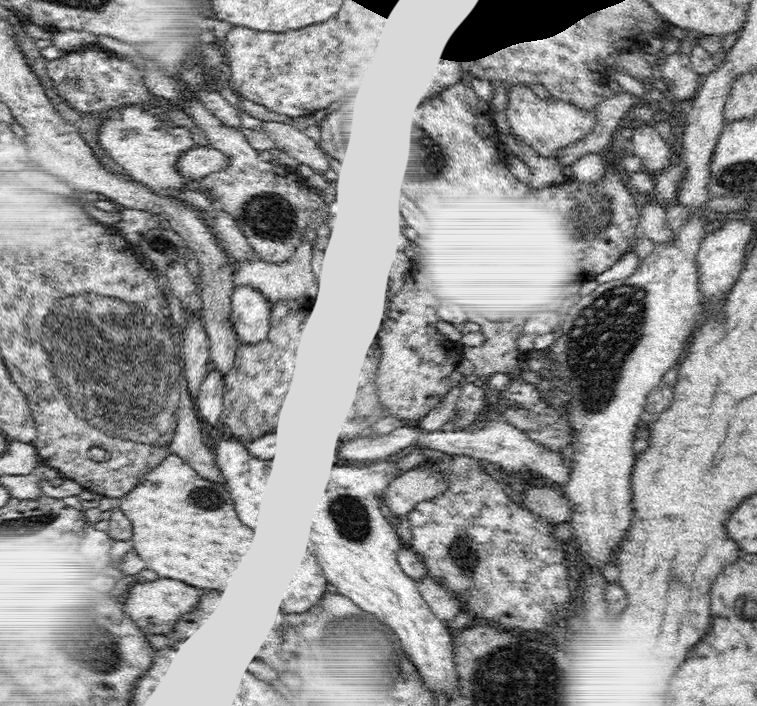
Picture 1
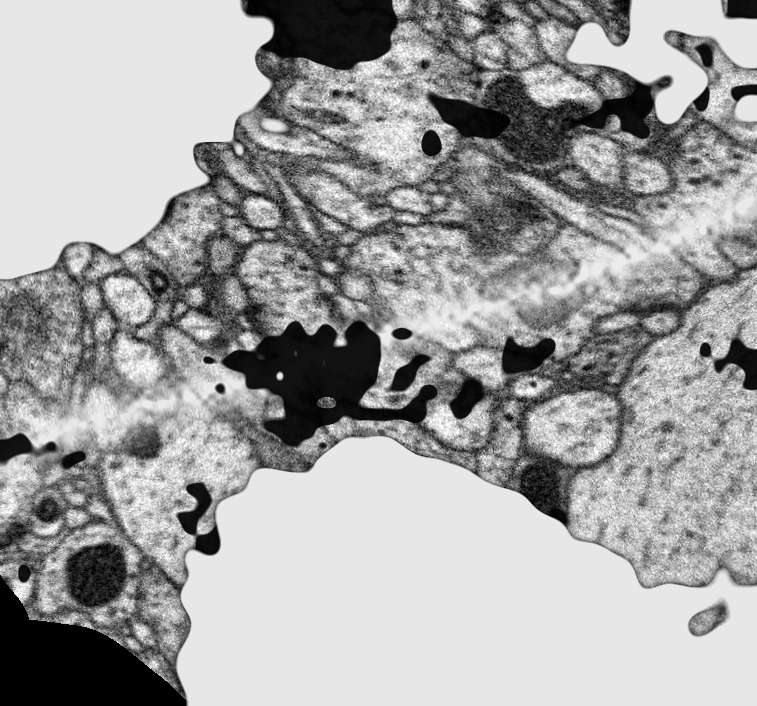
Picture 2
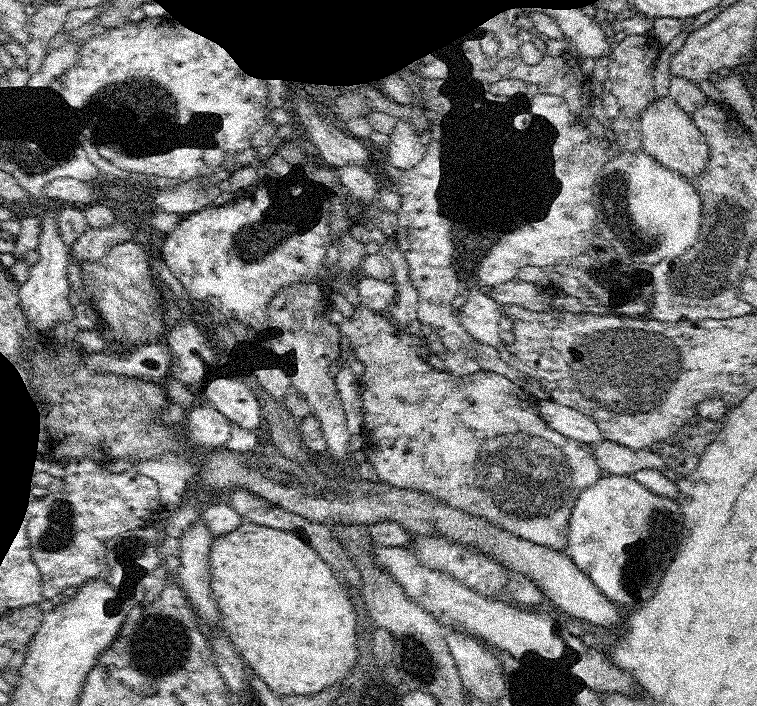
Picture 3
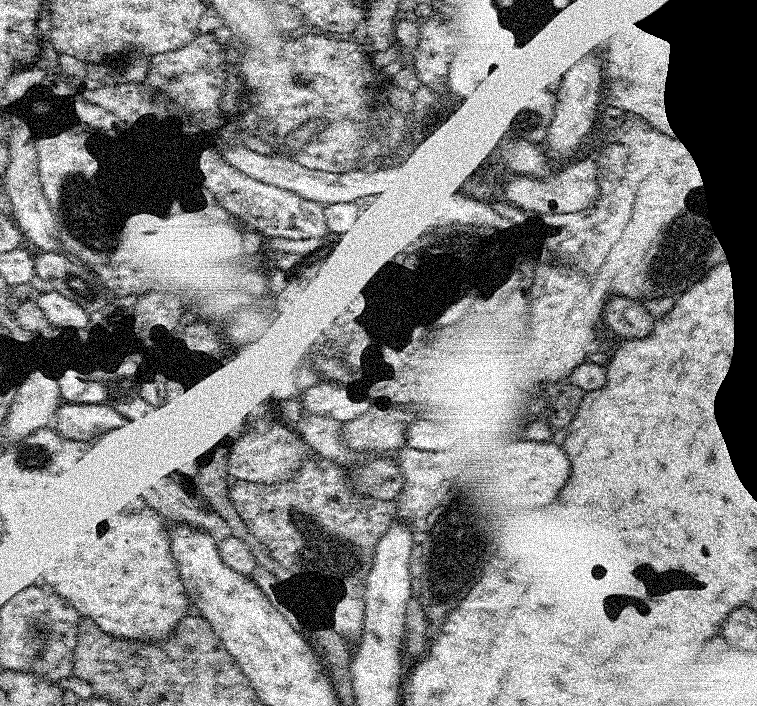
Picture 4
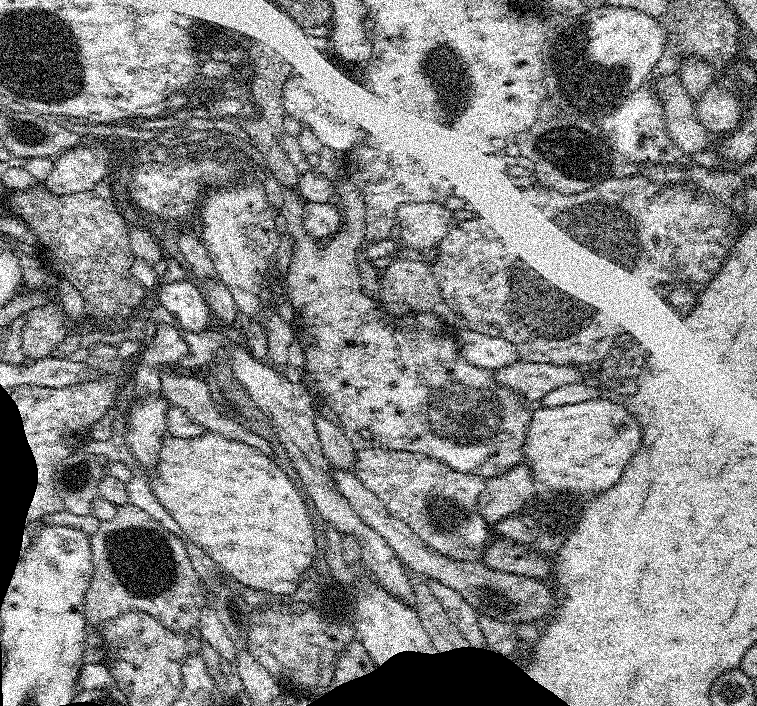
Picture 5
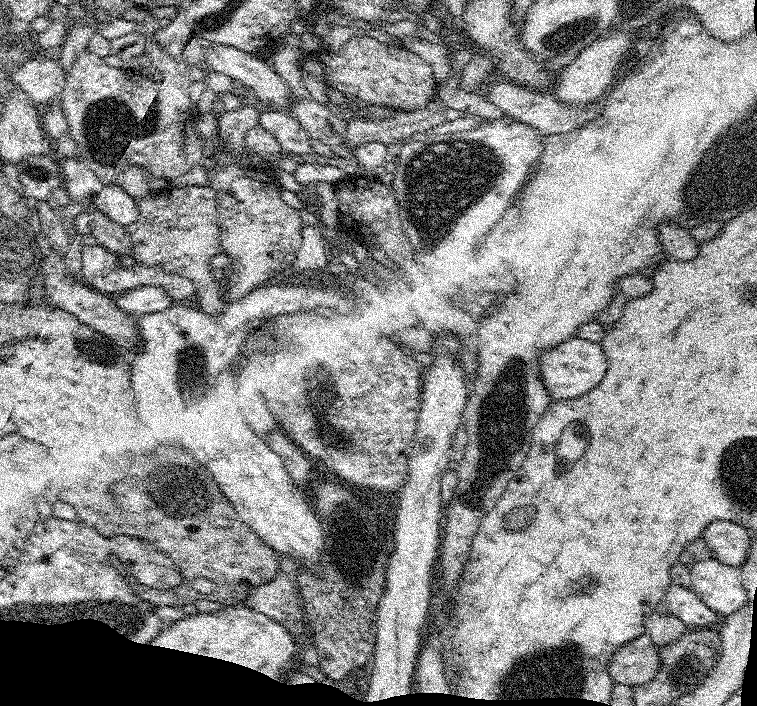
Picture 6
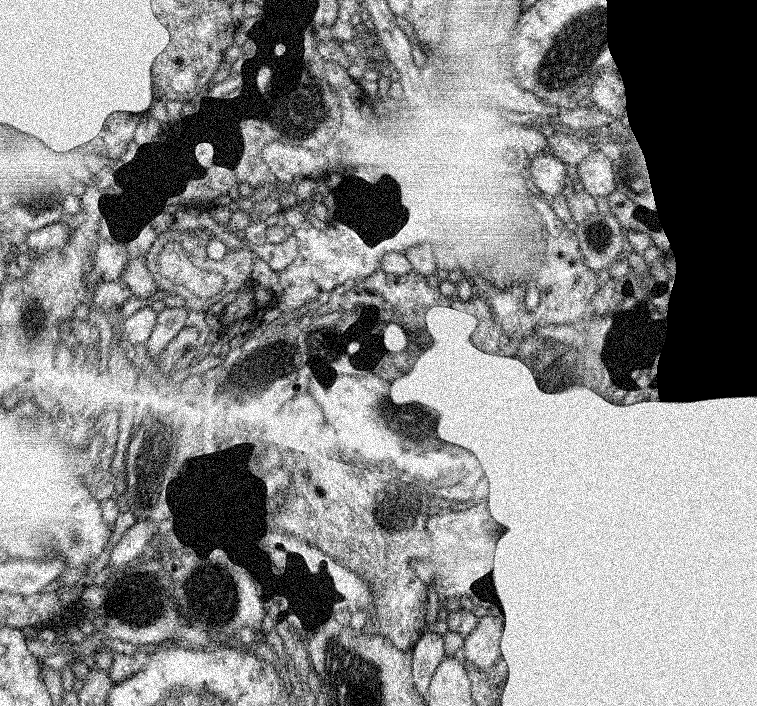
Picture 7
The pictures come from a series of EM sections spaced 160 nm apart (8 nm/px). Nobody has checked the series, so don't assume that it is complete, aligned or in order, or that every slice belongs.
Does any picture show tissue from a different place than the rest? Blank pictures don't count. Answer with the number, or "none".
7

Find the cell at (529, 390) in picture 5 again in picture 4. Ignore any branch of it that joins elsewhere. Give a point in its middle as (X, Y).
(382, 429)

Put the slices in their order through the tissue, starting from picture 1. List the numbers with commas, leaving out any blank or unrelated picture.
1, 6, 4, 2, 5, 3

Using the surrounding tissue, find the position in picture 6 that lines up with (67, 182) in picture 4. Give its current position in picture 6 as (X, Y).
(98, 112)

